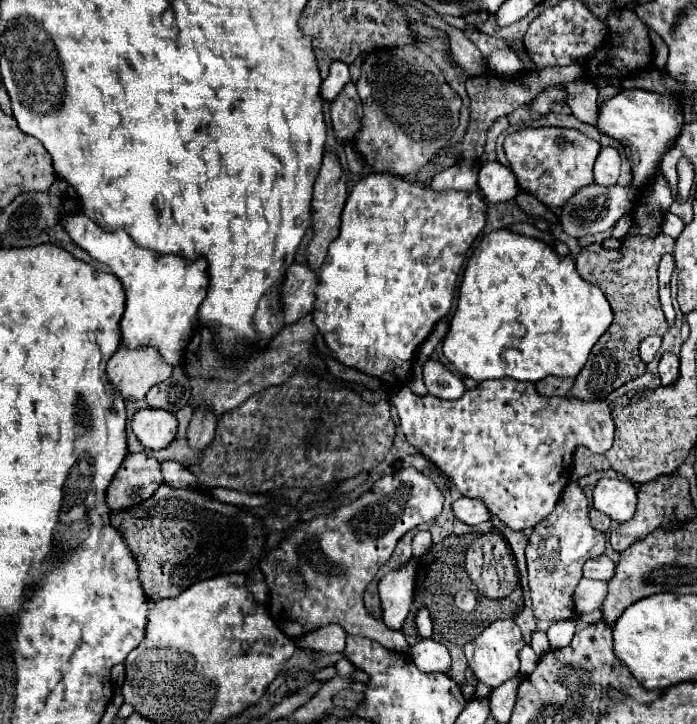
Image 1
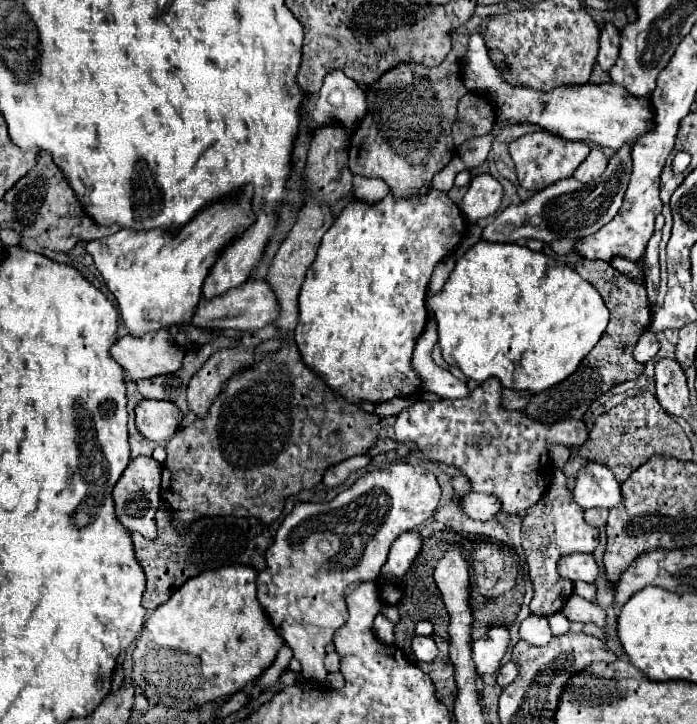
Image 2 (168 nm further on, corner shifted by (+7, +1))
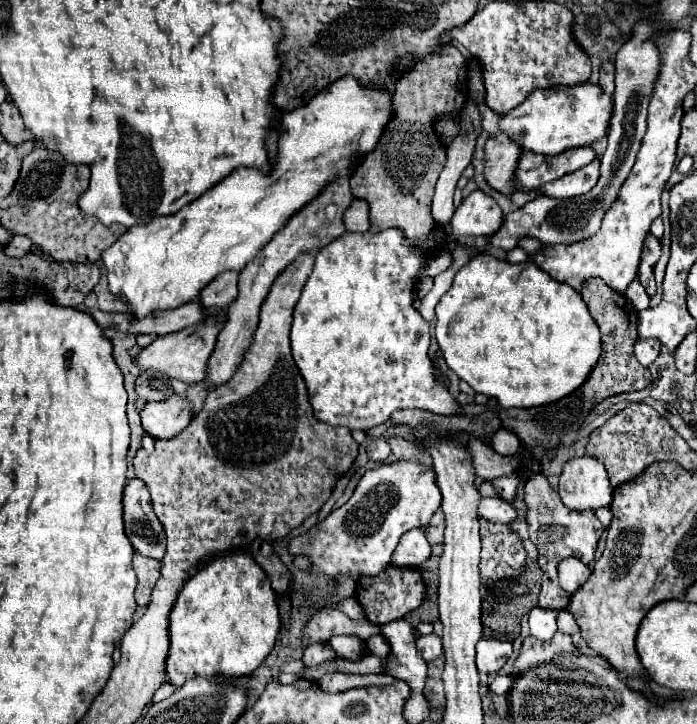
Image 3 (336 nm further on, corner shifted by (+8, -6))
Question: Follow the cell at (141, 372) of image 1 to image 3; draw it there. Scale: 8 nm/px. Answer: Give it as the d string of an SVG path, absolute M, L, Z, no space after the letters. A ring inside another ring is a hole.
M216 313L220 317L220 325L216 321L208 321L208 325L192 325L192 329L182 329L180 333L168 333L164 337L156 337L154 343L150 343L142 353L138 355L140 369L158 369L174 379L180 379L184 383L198 383L206 379L206 363L214 351L216 337L226 321L226 313Z

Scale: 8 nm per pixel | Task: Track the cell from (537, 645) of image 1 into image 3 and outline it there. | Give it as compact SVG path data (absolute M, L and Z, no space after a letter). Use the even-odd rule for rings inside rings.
M532 609L530 611L530 633L542 641L552 639L556 633L556 617L560 609Z

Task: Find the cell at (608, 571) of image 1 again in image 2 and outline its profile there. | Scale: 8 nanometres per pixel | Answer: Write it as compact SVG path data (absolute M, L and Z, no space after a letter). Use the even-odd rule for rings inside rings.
M569 554L561 558L559 572L563 578L569 578L573 582L595 582L599 576L599 566L591 554Z

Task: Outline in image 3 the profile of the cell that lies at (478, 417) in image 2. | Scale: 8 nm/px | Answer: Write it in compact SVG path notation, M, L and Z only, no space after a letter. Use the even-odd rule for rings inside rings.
M510 475L510 477L500 477L500 479L494 479L492 485L498 489L500 497L506 499L506 501L512 501L514 495L516 495L516 485L518 485L518 475Z

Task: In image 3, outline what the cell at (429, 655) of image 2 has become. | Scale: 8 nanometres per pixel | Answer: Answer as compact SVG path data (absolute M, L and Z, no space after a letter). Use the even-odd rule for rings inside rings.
M436 633L430 635L420 635L418 637L418 651L422 653L424 661L430 663L432 659L442 655L442 639Z

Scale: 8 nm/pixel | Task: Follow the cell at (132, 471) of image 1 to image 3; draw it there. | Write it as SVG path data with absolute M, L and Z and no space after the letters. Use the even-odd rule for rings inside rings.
M132 479L124 489L126 535L140 555L162 559L166 553L166 533L152 511L150 493L140 479Z

